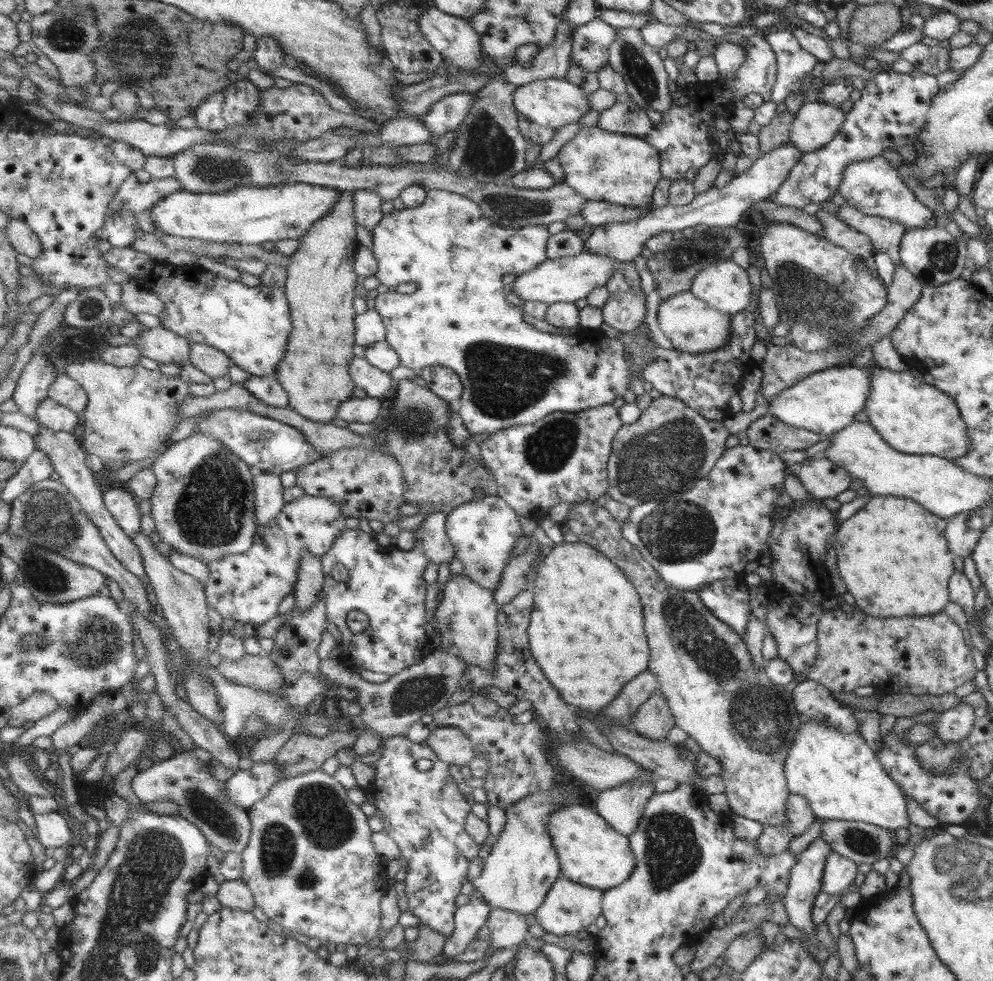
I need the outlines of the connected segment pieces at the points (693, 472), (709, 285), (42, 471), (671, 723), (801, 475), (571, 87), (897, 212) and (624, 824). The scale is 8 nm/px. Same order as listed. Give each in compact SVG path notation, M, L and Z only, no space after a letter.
M662 395L644 410L639 421L625 424L617 435L609 463L609 494L631 509L650 501L674 504L710 474L723 456L724 444L726 426L722 421L706 419L681 399Z
M734 260L704 266L692 280L690 292L714 310L730 315L742 312L752 301L747 269Z
M38 448L35 454L20 466L19 474L5 482L1 498L13 503L21 494L31 489L34 484L50 479L52 474L56 473L52 458L44 450Z
M662 690L650 697L632 722L634 730L654 740L668 738L674 726L677 726L677 718L670 706L670 700Z
M811 458L800 464L792 464L785 468L785 472L794 474L800 484L818 499L836 498L836 495L850 488L852 482L850 474L826 458Z
M549 78L546 80L535 80L516 89L515 104L520 114L524 114L533 123L542 126L562 128L566 124L579 122L580 118L590 112L593 108L589 93L582 85L569 82L568 79Z
M874 156L874 158L846 164L839 194L846 199L846 204L852 205L855 209L869 215L896 220L905 226L906 230L928 227L930 222L934 222L936 212L918 201L914 192L909 190L903 179L904 176L898 173L898 169L891 166L884 157Z
M650 780L606 790L597 798L597 811L610 826L630 837L640 828L648 803L656 795L655 790Z

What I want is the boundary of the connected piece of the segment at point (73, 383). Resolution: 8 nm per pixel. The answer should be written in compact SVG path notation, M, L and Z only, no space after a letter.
M67 373L61 374L54 382L49 392L49 397L54 398L63 406L68 406L78 415L84 418L84 414L89 407L89 395L78 380L72 378Z

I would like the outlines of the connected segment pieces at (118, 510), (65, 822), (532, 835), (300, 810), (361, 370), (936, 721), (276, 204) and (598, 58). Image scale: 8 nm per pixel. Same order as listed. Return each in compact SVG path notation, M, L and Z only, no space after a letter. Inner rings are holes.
M110 488L105 493L106 506L120 522L122 529L130 537L134 538L143 533L142 510L139 499L126 489Z
M62 812L36 814L39 840L50 850L54 848L71 847L74 840L72 821Z
M561 783L552 792L532 794L507 810L508 824L500 840L484 860L483 873L472 881L490 907L510 910L523 916L536 916L542 909L551 890L563 876L562 860L548 830L550 814L564 807L567 798L578 792L579 787Z
M320 769L306 772L306 774L296 778L282 779L282 781L278 781L278 785L274 785L270 795L258 801L250 809L250 816L253 819L254 832L249 848L243 854L245 862L245 878L243 881L252 888L257 905L264 910L269 919L284 926L286 930L306 935L309 938L319 939L324 945L330 941L339 947L347 945L360 947L365 944L368 945L380 934L383 926L382 904L384 898L388 895L388 886L390 886L390 876L388 876L388 870L386 870L388 858L384 858L384 855L377 850L377 846L374 844L374 832L370 828L368 814L364 813L360 805L350 800L348 789L336 781L334 775Z
M366 356L354 357L354 361L350 363L350 372L358 388L364 390L370 397L381 400L394 388L394 378L390 373L374 366L374 363L370 362Z
M962 703L950 710L938 712L927 726L938 734L935 737L940 738L941 742L957 744L968 738L974 728L974 720L974 708L968 703Z
M308 183L271 188L242 187L228 193L194 193L184 189L166 196L154 206L151 219L155 228L166 235L263 245L268 241L304 238L314 223L334 209L340 192L342 190Z
M598 17L574 32L575 46L572 58L585 72L600 72L611 64L611 47L619 40L618 27Z

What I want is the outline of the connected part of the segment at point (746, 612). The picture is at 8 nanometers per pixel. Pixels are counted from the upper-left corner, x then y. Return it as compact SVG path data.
M722 579L711 582L696 593L714 615L744 640L746 626L753 616L748 590L743 579Z

